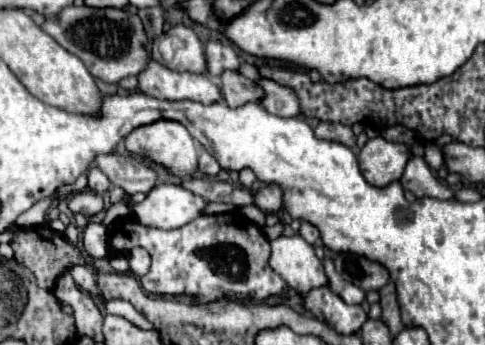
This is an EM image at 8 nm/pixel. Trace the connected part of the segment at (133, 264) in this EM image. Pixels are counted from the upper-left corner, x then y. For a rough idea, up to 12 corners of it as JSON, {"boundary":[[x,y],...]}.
{"boundary":[[134,248],[126,256],[130,270],[144,276],[150,270],[150,254]]}

